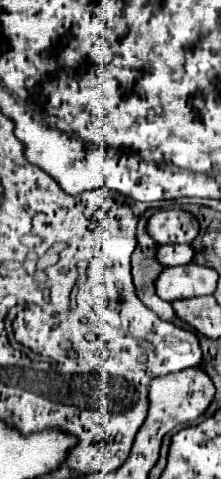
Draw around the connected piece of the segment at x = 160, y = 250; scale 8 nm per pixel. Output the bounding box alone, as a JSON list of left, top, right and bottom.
[157,245,193,267]

